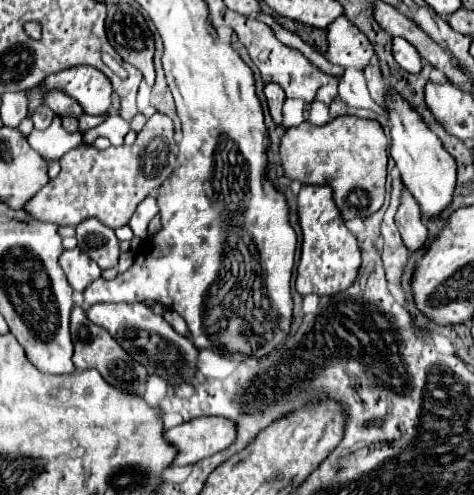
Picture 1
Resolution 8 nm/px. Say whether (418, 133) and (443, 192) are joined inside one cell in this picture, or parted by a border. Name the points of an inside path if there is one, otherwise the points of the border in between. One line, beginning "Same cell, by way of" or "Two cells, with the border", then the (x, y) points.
Same cell, by way of (426, 163)

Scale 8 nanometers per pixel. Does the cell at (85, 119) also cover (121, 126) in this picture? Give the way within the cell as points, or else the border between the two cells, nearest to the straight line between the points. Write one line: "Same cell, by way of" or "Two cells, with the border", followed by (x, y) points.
Two cells, with the border (82, 134), (87, 130), (104, 123), (108, 118), (110, 118), (110, 115), (112, 113)

